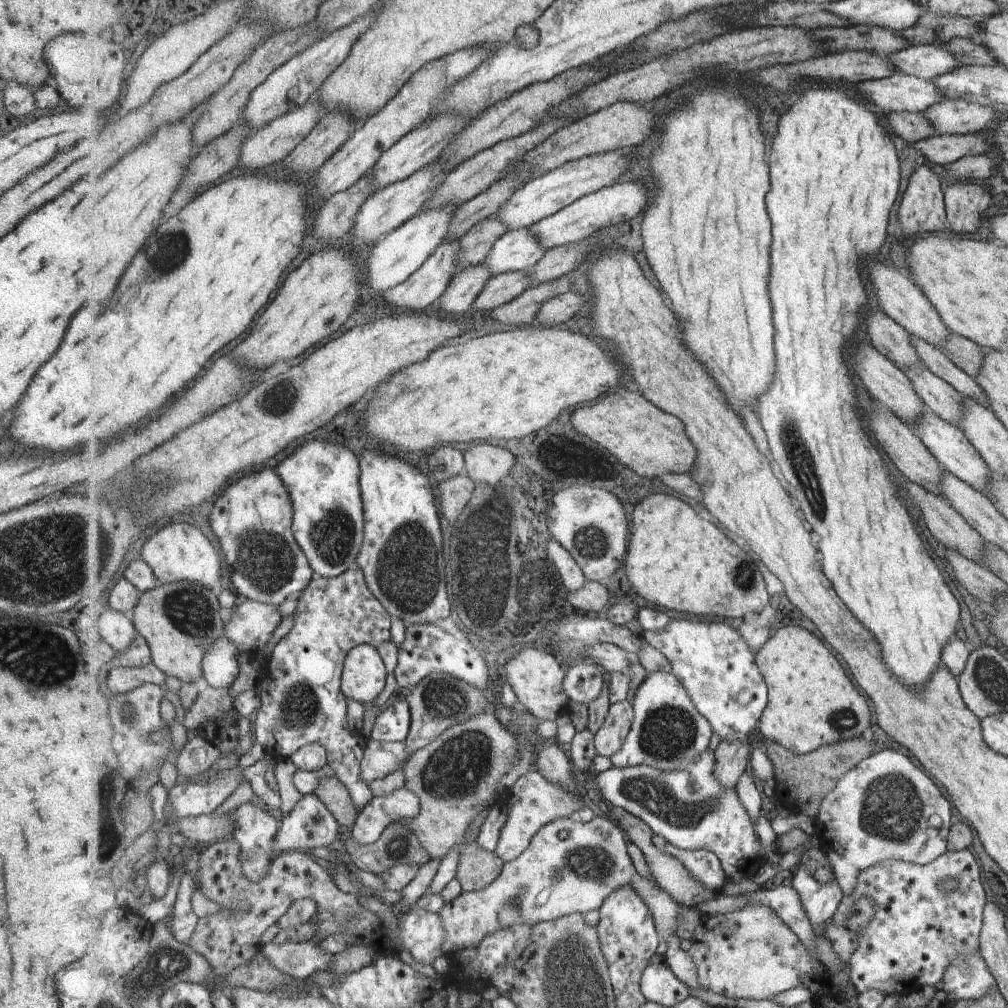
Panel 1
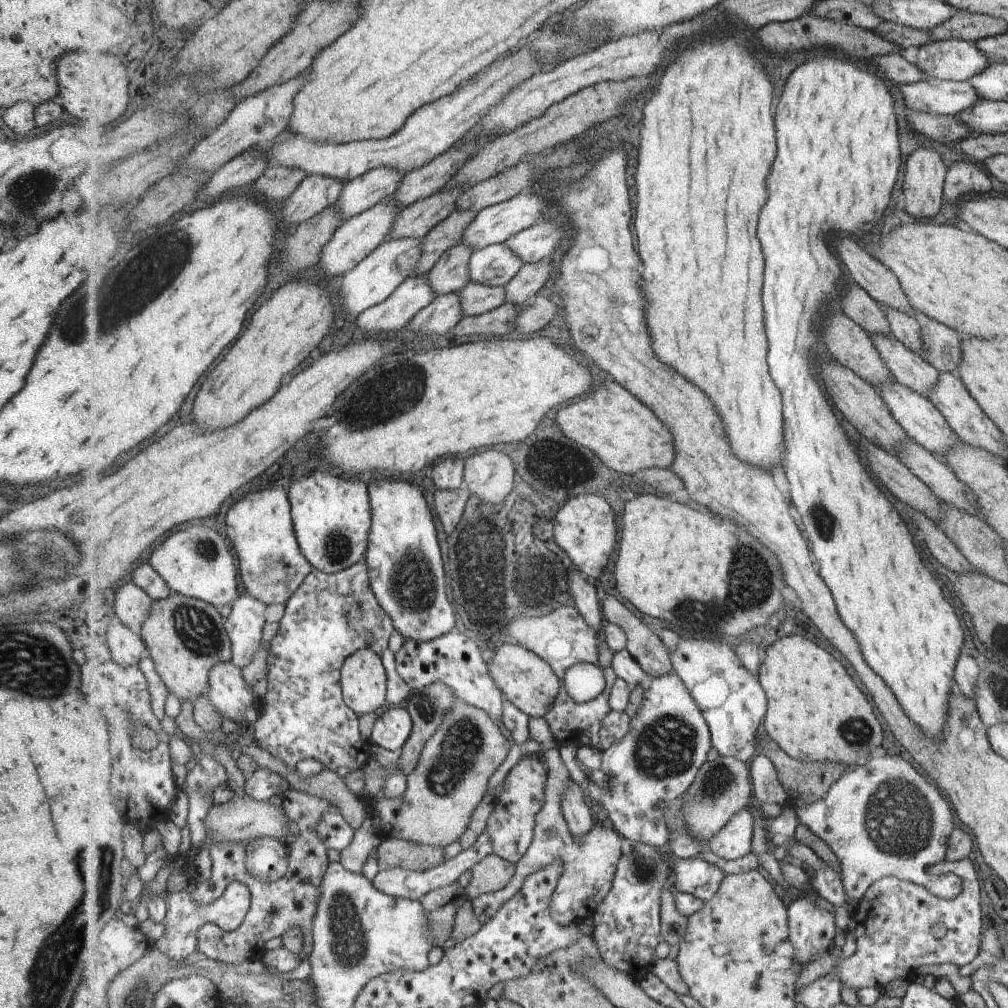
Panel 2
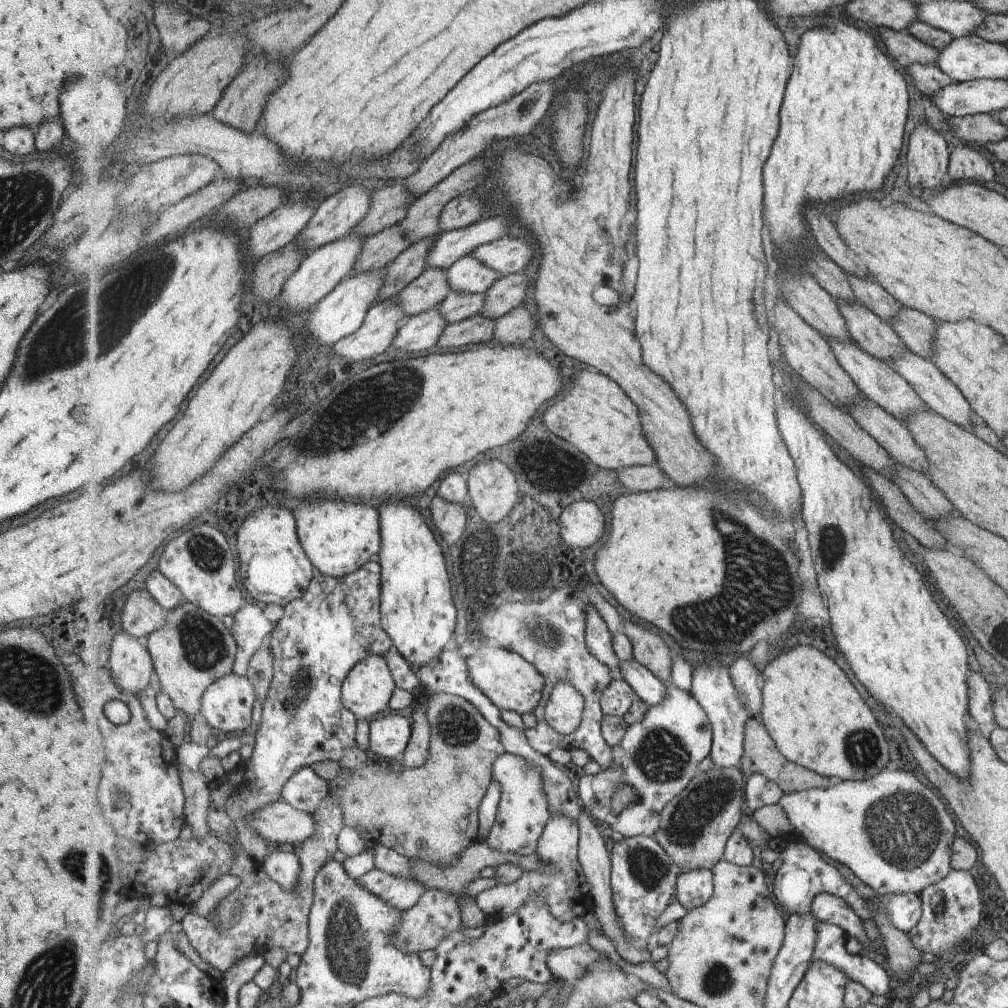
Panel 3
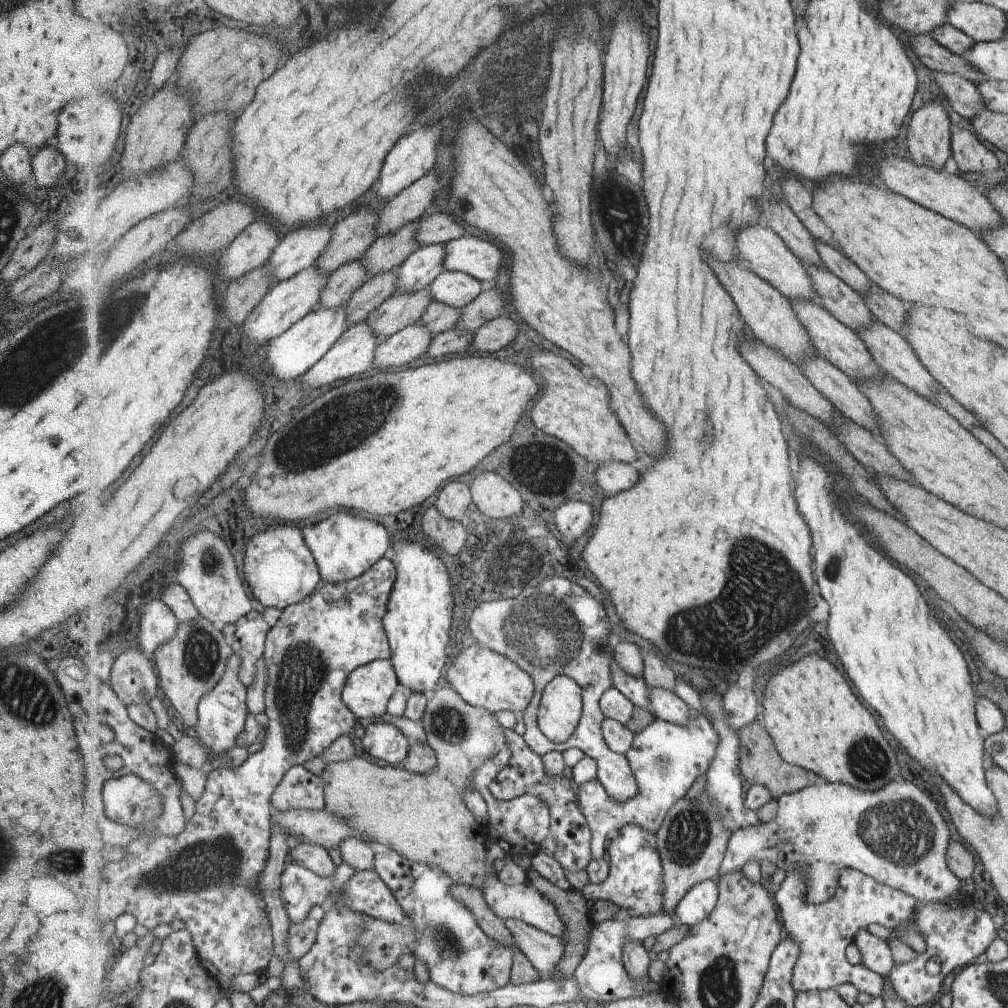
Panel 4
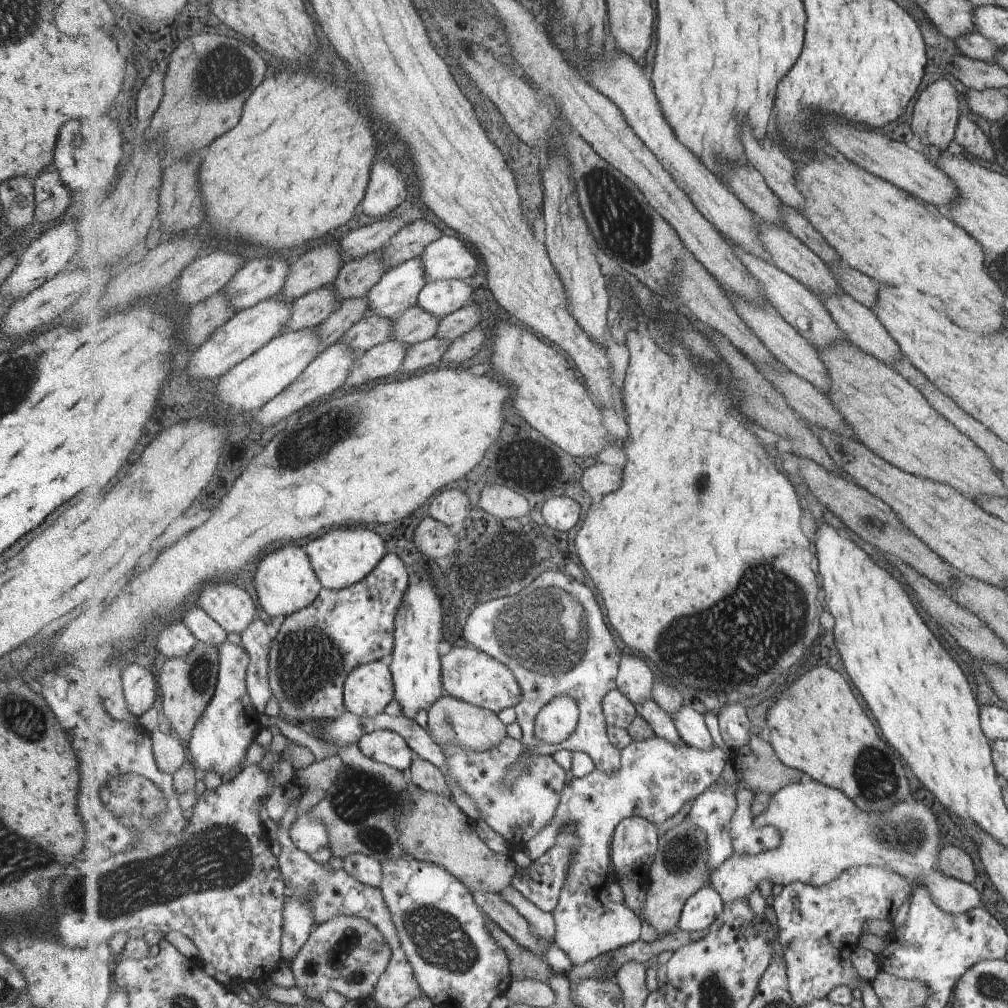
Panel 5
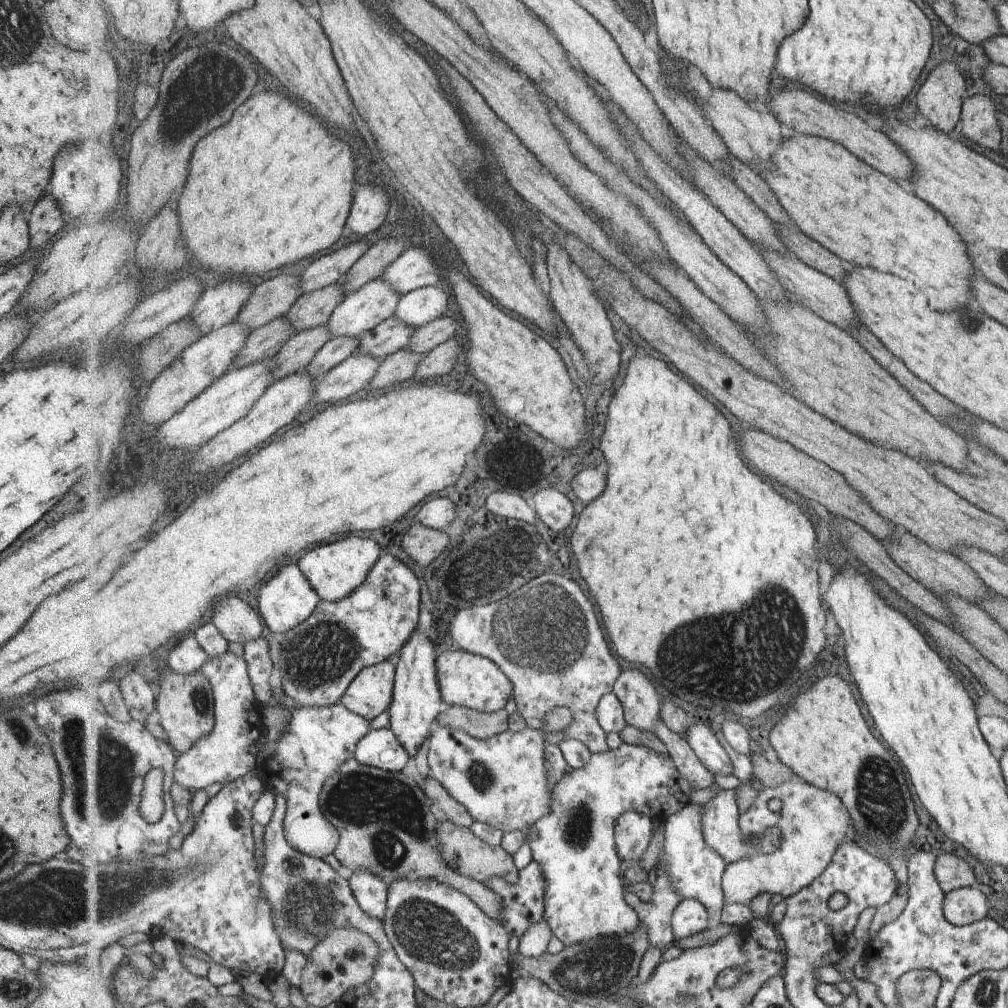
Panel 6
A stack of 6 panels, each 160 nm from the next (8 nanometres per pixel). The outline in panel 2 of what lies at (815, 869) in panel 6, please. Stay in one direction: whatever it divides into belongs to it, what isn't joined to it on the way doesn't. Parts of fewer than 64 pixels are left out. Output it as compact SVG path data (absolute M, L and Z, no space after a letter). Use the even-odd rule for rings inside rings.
M887 754L851 768L820 801L795 807L800 822L821 837L838 860L841 882L847 891L847 902L843 906L835 906L834 910L838 934L847 933L846 922L851 915L848 909L850 902L858 903L874 882L886 876L896 876L912 883L926 885L933 875L930 866L946 858L945 844L953 828L953 816L939 790L931 788L935 786L925 776L921 776L911 762L907 762L903 756Z

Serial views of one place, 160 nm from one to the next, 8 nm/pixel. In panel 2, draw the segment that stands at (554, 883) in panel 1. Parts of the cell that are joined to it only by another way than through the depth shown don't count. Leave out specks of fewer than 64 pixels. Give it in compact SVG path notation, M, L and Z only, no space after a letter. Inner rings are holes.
M559 748L543 751L548 769L546 804L536 818L534 841L523 858L516 864L515 874L509 884L500 891L485 893L471 901L475 916L485 926L522 888L527 877L549 866L555 860L564 862L564 871L552 894L550 913L560 925L578 923L593 917L599 905L609 896L614 886L619 861L622 860L619 832L612 824L600 819L589 833L578 841L570 831L562 809L562 794L570 783L569 770L561 760Z

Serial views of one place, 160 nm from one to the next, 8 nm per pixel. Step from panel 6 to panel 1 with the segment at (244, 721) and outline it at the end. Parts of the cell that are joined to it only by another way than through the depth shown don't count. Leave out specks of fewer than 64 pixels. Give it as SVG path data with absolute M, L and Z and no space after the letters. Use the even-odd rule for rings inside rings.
M227 635L215 642L203 658L203 683L212 688L230 688L239 676L239 650Z

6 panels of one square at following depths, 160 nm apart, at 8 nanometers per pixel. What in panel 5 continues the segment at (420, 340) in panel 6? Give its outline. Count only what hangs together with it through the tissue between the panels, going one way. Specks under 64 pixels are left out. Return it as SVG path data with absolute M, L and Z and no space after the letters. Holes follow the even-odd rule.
M479 299L461 307L457 312L442 318L437 337L448 338L450 341L466 335L481 322L481 308L477 306Z

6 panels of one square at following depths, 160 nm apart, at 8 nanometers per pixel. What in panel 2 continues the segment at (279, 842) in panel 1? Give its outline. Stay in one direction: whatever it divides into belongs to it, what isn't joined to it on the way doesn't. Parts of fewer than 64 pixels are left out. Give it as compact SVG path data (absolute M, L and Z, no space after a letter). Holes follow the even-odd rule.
M325 811L316 826L321 842L329 850L342 851L351 844L355 829L339 811Z

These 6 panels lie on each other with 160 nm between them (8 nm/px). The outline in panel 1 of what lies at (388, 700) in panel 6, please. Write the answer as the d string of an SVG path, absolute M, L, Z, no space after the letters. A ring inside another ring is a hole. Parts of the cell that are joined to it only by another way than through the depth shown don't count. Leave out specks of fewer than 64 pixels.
M369 644L357 646L347 656L342 690L348 700L361 704L373 702L383 690L387 668L378 648Z

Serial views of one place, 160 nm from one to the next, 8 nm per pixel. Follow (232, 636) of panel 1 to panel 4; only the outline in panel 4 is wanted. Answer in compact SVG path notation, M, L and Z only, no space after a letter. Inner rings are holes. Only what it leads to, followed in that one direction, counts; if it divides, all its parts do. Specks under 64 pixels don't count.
M252 610L234 623L235 631L230 641L234 654L241 660L237 676L245 686L249 686L253 684L257 663L264 658L266 638L272 627L257 610Z

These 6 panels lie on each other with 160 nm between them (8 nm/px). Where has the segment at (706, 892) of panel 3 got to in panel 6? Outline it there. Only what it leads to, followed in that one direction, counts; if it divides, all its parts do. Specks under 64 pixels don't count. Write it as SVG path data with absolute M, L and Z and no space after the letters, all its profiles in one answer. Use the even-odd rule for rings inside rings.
M685 898L675 909L672 928L677 940L693 937L697 933L712 930L710 910L697 898Z

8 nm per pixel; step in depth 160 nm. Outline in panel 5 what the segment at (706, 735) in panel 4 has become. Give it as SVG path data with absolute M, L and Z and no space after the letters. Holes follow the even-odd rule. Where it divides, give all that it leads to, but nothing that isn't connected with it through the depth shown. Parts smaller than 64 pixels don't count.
M655 735L644 741L632 741L625 750L622 750L622 769L618 775L610 775L596 768L587 776L574 777L566 786L562 792L562 801L554 821L537 836L534 836L533 840L530 840L523 849L529 853L532 859L541 858L556 844L557 835L566 824L575 823L578 826L576 833L580 836L580 842L576 845L576 853L567 884L564 886L560 901L553 912L556 918L554 942L569 955L575 965L584 965L609 951L633 944L641 938L643 924L641 924L637 913L627 908L626 904L611 902L611 898L609 898L609 884L614 881L611 842L615 842L615 831L618 824L625 821L626 818L642 815L655 826L667 822L685 806L687 800L691 800L695 796L697 798L719 780L723 768L727 766L727 760L731 760L731 754L727 754L726 750L717 743L704 751L691 746L685 740L674 743L661 735Z

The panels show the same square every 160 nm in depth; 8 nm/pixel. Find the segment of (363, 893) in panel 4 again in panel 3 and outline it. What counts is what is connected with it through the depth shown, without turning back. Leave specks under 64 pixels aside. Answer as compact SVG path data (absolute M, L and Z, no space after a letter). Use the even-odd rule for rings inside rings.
M377 868L371 869L360 881L373 894L402 911L413 908L427 891L421 880L401 878Z

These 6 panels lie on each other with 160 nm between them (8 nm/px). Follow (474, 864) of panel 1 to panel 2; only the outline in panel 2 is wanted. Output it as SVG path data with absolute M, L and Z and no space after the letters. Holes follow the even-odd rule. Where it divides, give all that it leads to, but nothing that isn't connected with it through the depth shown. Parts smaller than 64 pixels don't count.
M499 855L486 856L472 868L472 879L467 885L466 896L470 901L485 893L505 888L515 874L516 865Z

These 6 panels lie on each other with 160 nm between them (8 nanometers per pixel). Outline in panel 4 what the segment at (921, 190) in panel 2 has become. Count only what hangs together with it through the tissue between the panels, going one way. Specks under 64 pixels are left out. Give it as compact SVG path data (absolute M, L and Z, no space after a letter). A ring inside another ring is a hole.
M937 100L918 110L910 120L908 155L919 166L941 171L949 158L949 120Z

